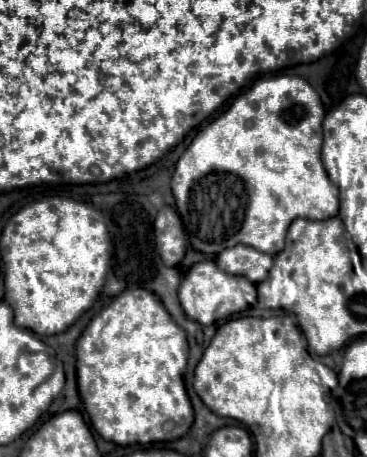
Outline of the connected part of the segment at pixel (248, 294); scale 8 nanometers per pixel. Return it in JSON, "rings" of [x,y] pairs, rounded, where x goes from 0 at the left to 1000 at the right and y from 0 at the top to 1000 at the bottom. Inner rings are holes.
{"rings":[[[556,569],[507,595],[485,635],[485,652],[512,696],[567,713],[684,672],[700,656],[700,635],[698,624],[668,606],[616,600],[610,591],[594,591],[578,569]]]}

